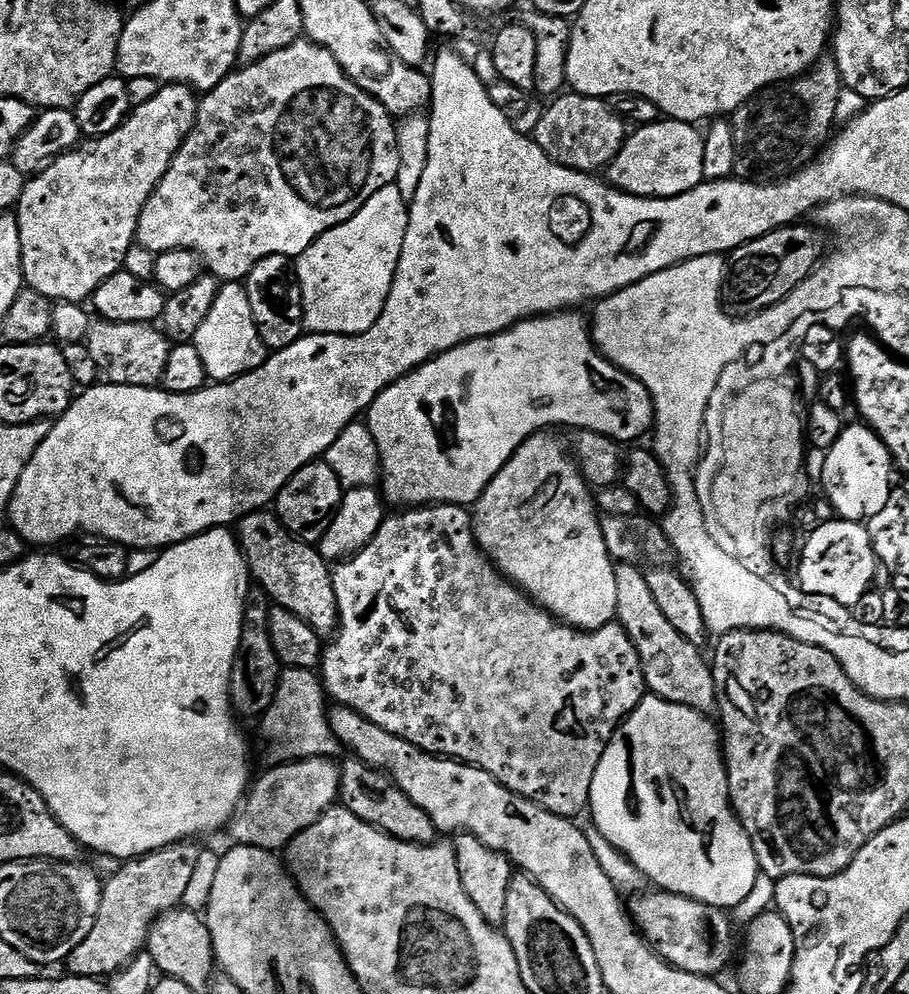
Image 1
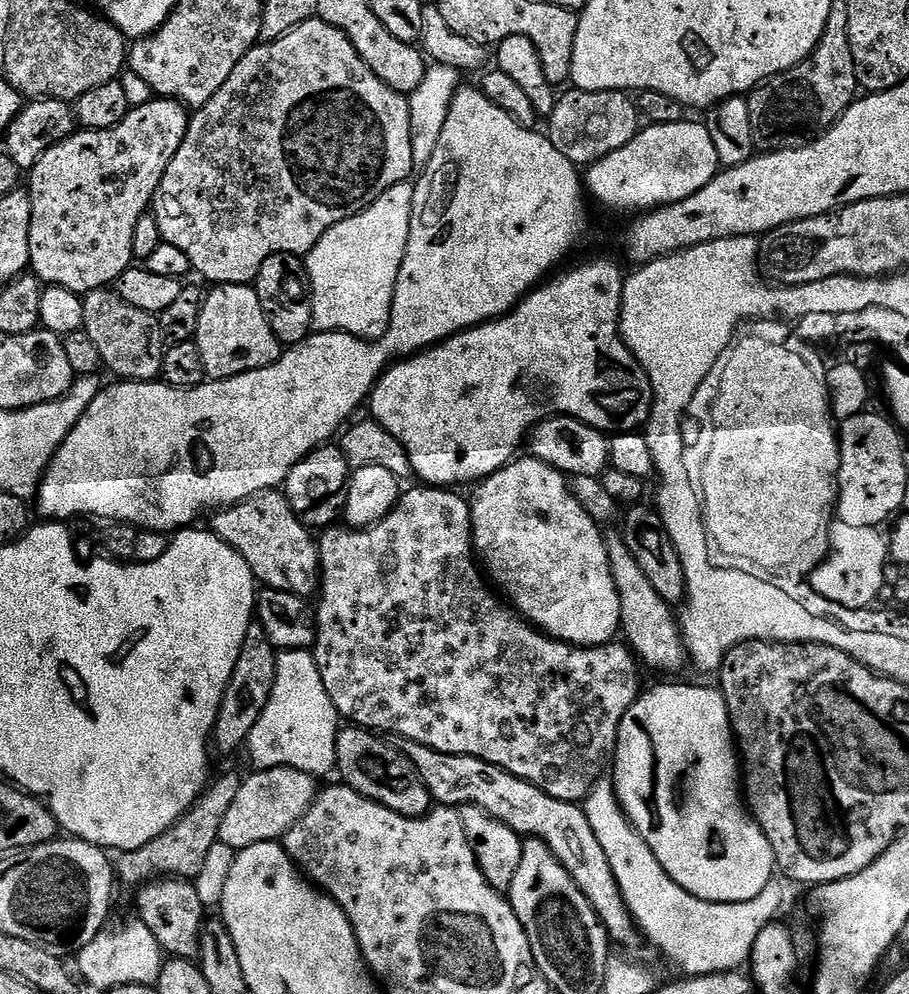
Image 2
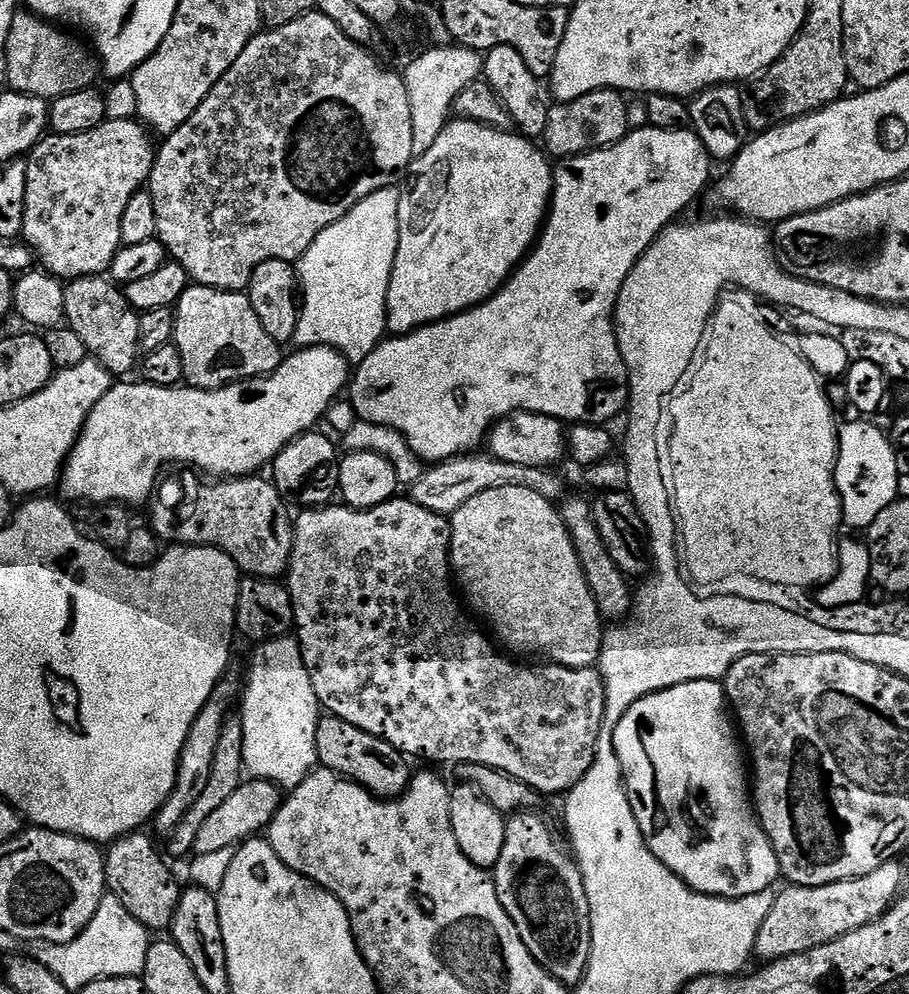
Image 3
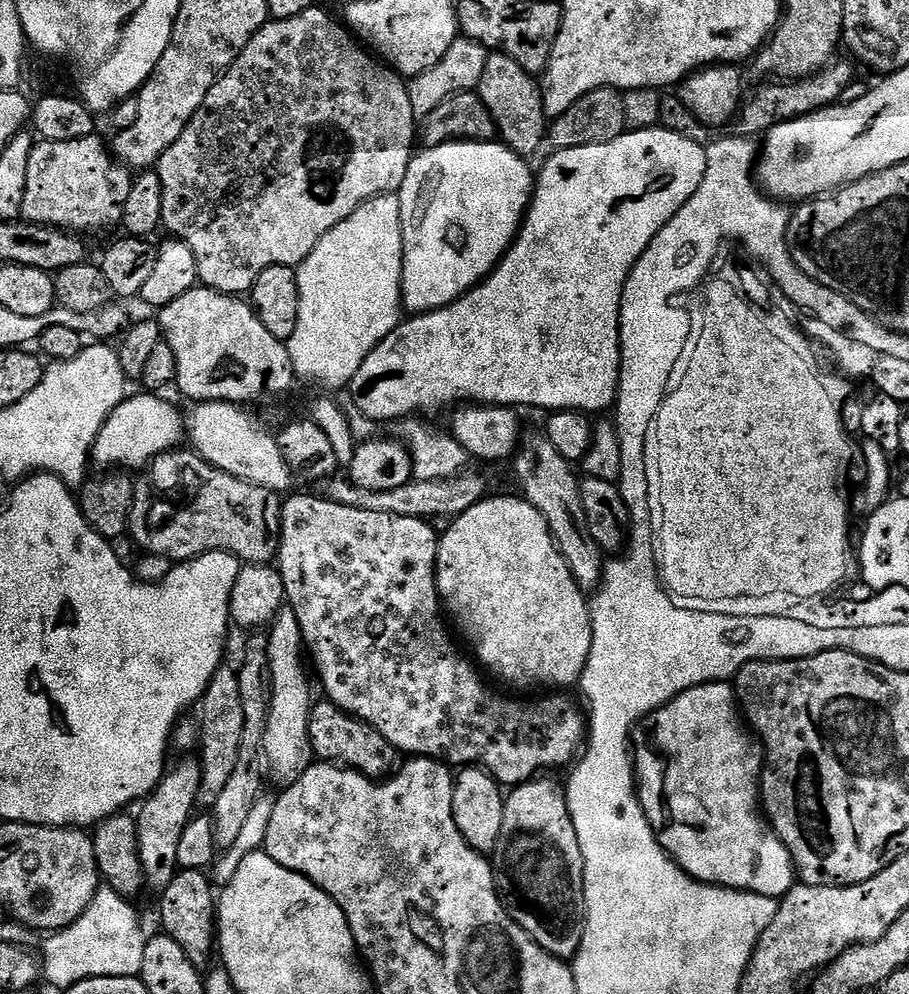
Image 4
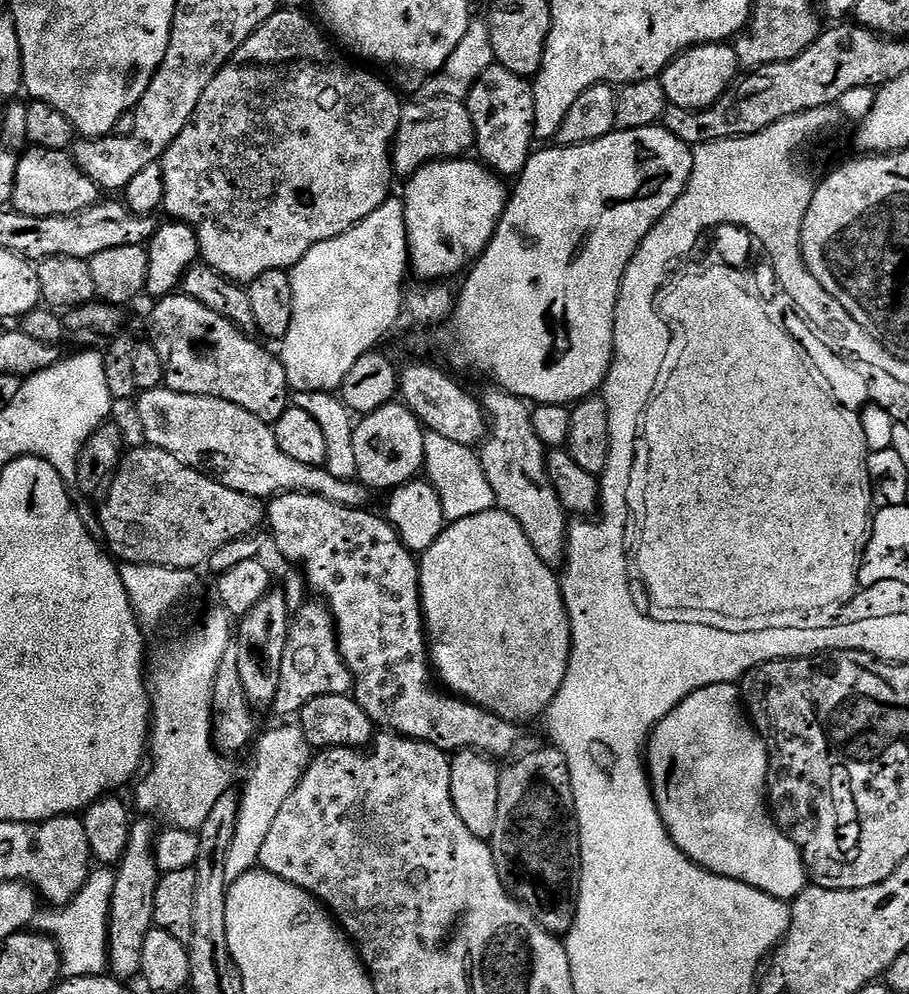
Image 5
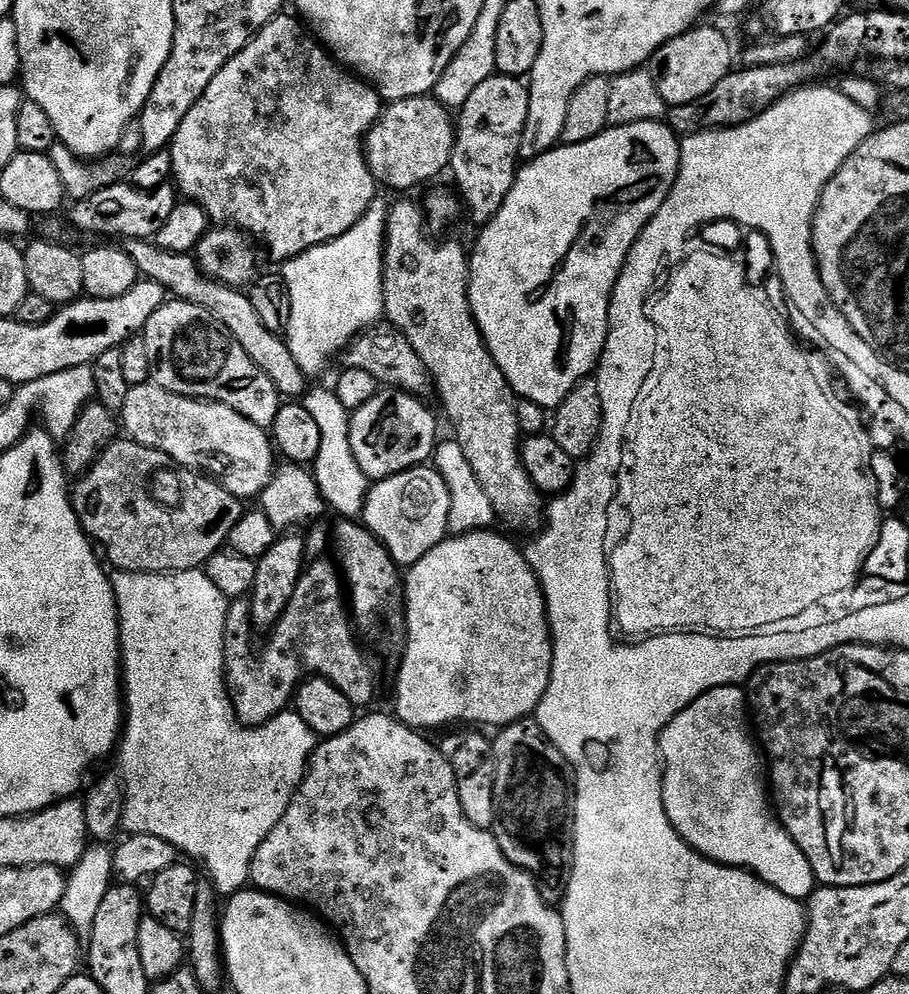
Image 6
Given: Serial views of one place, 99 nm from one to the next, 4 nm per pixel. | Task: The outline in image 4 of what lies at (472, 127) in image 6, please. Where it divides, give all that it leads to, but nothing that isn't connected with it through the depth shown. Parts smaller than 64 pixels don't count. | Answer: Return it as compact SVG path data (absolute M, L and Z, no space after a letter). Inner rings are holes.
M492 54L486 62L486 70L482 70L478 93L496 123L499 139L518 155L532 158L539 150L540 143L545 143L546 129L550 123L549 117L544 115L544 93L537 77L522 70L514 58Z

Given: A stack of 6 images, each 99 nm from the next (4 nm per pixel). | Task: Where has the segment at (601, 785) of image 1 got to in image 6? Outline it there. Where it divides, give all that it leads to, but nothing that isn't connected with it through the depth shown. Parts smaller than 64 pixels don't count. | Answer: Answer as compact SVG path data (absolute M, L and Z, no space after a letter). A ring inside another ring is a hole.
M731 684L702 694L686 710L677 714L660 733L660 759L664 769L662 802L674 830L701 856L727 868L742 868L762 882L774 886L786 898L801 902L816 891L818 881L806 854L790 838L770 807L770 788L766 783L766 764L750 731L748 698L743 687Z

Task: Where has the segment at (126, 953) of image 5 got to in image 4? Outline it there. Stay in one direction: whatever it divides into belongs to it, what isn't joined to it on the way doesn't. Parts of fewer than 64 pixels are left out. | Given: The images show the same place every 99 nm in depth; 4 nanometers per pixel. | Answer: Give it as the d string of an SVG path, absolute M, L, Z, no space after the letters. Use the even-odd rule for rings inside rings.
M199 759L180 760L176 765L169 767L164 776L156 785L155 790L139 805L140 812L135 813L136 829L138 830L138 850L136 857L140 860L140 866L144 871L144 883L150 889L163 890L173 880L178 871L178 842L182 840L182 830L193 820L200 799L200 783L202 782L202 770Z

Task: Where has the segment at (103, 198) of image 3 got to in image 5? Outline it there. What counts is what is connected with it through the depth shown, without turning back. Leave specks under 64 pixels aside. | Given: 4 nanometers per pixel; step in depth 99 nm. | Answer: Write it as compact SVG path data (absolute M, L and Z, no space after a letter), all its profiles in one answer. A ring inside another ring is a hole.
M29 147L18 162L11 207L31 216L73 216L75 212L94 206L101 196L101 189L76 165L68 152Z

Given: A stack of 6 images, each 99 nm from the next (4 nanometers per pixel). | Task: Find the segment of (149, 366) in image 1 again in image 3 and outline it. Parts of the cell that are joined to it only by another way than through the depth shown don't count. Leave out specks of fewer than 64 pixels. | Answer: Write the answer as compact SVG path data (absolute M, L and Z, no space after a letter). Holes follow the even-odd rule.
M83 276L64 284L64 320L72 327L72 332L84 343L89 357L97 360L113 377L124 378L127 372L137 371L140 351L140 313L128 303L123 291L111 279L99 276Z

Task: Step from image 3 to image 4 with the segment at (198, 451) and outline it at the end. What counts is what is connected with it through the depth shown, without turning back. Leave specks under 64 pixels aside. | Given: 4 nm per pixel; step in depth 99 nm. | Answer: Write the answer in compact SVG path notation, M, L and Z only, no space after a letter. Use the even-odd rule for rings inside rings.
M129 395L108 415L96 436L96 443L92 445L91 459L95 463L97 460L100 464L114 464L110 466L119 466L124 470L140 468L150 463L152 456L160 456L168 451L171 453L177 447L175 444L185 439L185 417L182 412L180 414L174 405L160 400L164 398L159 395L143 395Z

